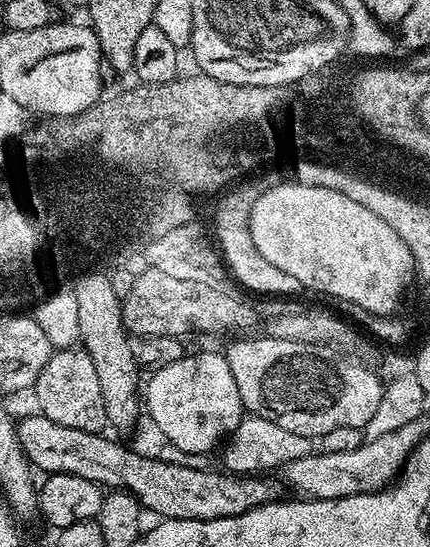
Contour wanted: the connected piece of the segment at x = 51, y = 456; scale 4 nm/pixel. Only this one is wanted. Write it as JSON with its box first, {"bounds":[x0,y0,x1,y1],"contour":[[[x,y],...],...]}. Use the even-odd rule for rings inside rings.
{"bounds":[17,413,283,519],"contour":[[[41,413],[26,415],[17,420],[18,440],[31,464],[39,472],[50,475],[75,475],[84,477],[106,489],[129,491],[138,499],[139,505],[154,517],[162,519],[223,519],[248,513],[266,503],[279,502],[283,484],[274,477],[235,475],[225,470],[207,469],[197,471],[185,465],[170,464],[153,454],[141,455],[121,447],[105,434],[84,429],[68,429],[68,425],[56,425]]]}

